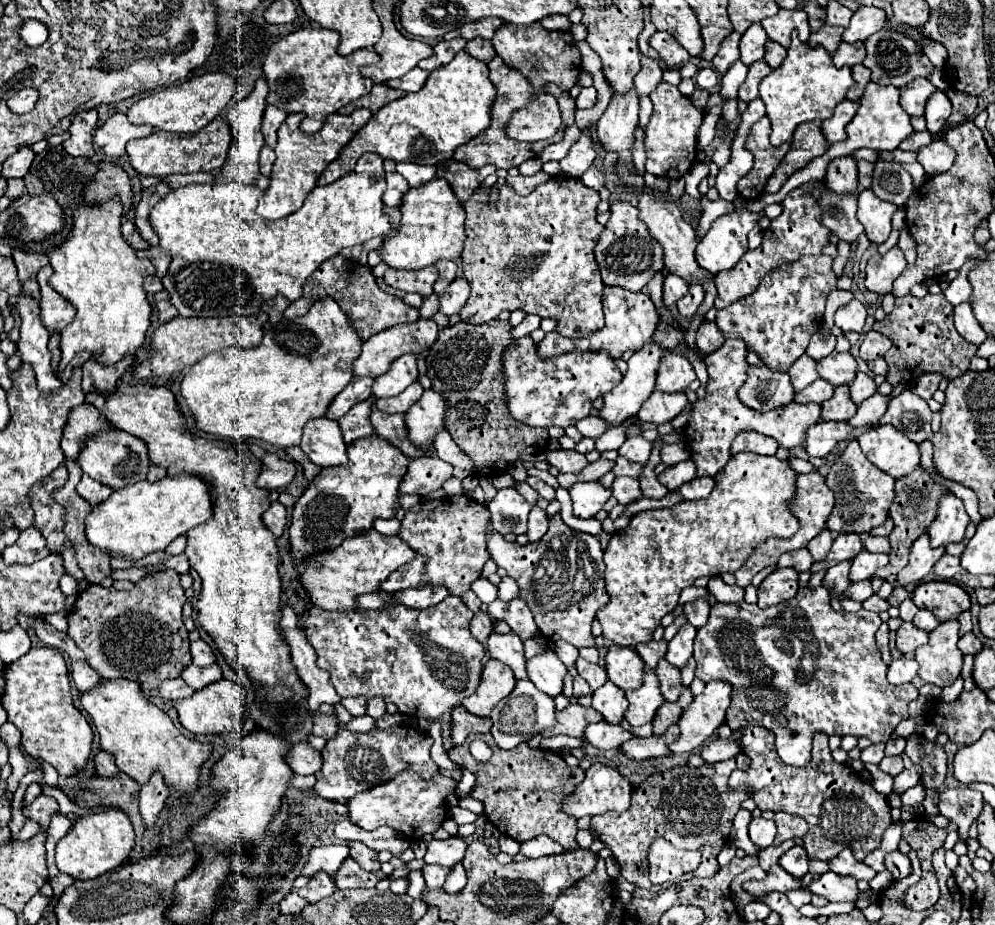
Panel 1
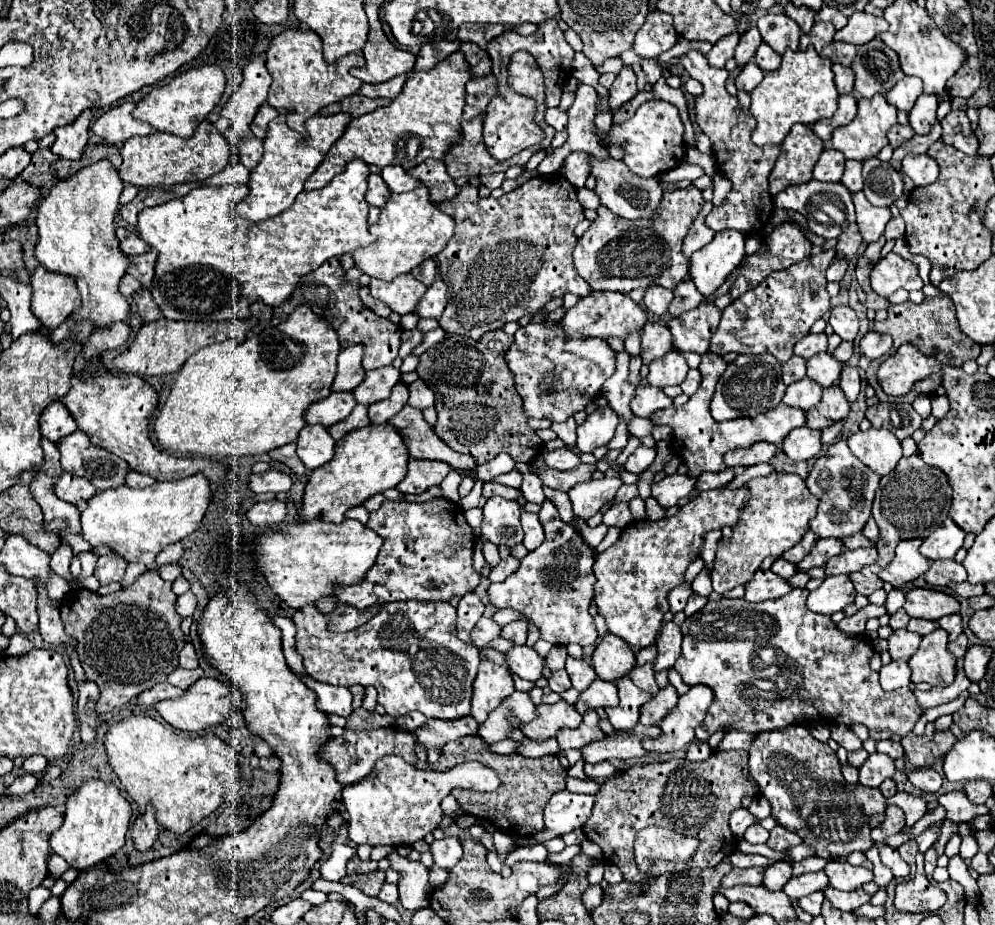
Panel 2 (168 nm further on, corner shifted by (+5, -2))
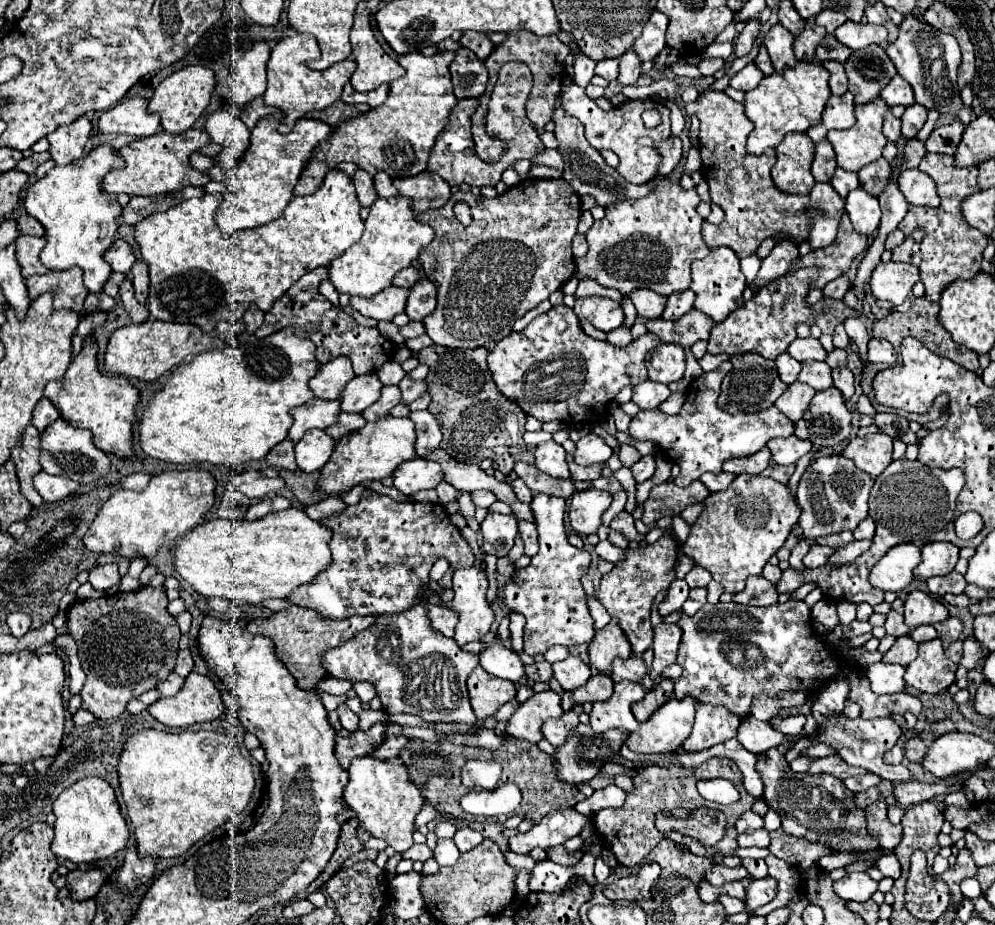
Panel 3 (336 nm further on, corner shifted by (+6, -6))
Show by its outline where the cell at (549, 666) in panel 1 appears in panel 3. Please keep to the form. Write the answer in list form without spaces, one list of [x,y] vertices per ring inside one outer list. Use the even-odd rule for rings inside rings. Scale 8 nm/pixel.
[[[501,643],[487,645],[479,653],[479,665],[487,673],[501,677],[501,679],[507,679],[507,681],[513,681],[513,683],[517,683],[525,675],[523,663],[517,657],[517,653],[505,645],[501,645]]]

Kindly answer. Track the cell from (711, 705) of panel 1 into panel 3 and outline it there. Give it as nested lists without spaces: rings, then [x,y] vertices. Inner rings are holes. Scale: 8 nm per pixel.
[[[671,697],[661,709],[657,709],[657,713],[653,713],[653,717],[649,717],[649,721],[643,721],[637,731],[629,733],[625,745],[635,753],[675,753],[691,733],[695,705],[697,701],[691,697],[685,697],[681,701]]]

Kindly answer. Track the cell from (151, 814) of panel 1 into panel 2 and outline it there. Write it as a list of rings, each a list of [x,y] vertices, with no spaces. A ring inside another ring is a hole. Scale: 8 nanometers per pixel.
[[[148,805],[144,813],[140,813],[132,825],[132,839],[136,849],[146,851],[152,847],[152,843],[158,837],[158,823],[154,817],[154,807]]]

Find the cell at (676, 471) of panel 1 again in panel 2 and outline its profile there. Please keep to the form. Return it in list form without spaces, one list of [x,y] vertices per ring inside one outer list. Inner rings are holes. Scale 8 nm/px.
[[[666,475],[662,481],[652,485],[652,497],[664,507],[674,507],[678,503],[678,499],[688,497],[694,491],[696,479],[692,479],[690,475]]]

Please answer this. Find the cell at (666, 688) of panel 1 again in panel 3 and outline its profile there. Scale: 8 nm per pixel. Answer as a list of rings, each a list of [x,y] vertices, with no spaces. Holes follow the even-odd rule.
[[[631,655],[629,659],[617,659],[611,665],[611,679],[615,683],[619,683],[623,679],[641,683],[641,679],[643,679],[645,673],[647,673],[647,667],[645,667],[645,663],[643,663],[643,659],[639,655],[637,657]]]

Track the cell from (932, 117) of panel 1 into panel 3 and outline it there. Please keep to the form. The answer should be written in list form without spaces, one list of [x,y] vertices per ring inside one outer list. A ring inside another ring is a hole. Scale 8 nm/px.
[[[913,103],[905,109],[905,113],[901,117],[901,123],[903,123],[903,133],[905,133],[907,139],[915,137],[921,131],[921,127],[925,125],[925,117],[927,117],[927,109],[923,109],[917,103]]]

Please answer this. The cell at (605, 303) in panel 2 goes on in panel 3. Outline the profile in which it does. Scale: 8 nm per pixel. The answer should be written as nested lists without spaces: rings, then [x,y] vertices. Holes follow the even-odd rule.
[[[583,297],[575,301],[573,311],[579,319],[589,321],[593,327],[609,333],[623,325],[625,315],[621,311],[621,305],[617,301],[611,301],[607,297]]]

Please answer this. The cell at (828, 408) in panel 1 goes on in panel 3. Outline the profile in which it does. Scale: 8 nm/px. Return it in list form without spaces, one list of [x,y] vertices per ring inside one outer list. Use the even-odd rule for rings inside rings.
[[[833,387],[819,391],[811,399],[811,405],[805,411],[805,415],[795,423],[795,435],[799,439],[811,441],[815,447],[835,447],[843,443],[849,437],[849,433],[851,433],[851,413],[845,407],[845,399],[841,397],[841,393],[837,393],[837,389]]]

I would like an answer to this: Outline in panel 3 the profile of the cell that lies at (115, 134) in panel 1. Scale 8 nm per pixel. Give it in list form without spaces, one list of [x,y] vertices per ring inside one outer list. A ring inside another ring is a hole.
[[[131,97],[105,111],[99,119],[101,133],[129,133],[135,137],[149,137],[157,133],[159,117],[149,113],[149,101],[143,97]]]

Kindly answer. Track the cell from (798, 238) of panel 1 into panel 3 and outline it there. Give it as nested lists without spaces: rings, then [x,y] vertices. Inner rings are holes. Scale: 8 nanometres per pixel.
[[[779,241],[773,247],[773,251],[769,253],[769,257],[765,257],[761,261],[761,269],[757,273],[757,279],[751,283],[751,287],[753,289],[763,287],[769,281],[785,275],[789,265],[791,265],[791,261],[797,259],[797,257],[799,257],[799,249],[797,249],[797,245],[793,241]]]

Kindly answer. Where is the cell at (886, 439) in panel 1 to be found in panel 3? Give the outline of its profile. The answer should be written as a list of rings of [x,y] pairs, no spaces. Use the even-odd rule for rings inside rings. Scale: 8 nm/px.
[[[875,433],[865,437],[853,437],[843,449],[843,455],[851,459],[861,471],[869,473],[871,477],[877,477],[893,461],[891,451],[893,439],[887,433]]]

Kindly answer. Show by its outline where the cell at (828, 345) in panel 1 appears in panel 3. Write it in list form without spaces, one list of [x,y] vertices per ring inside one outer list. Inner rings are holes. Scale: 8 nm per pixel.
[[[805,337],[805,339],[795,339],[791,345],[789,345],[789,355],[797,361],[807,361],[807,359],[815,359],[815,361],[823,361],[825,359],[825,351],[819,343],[819,339],[815,337]]]

